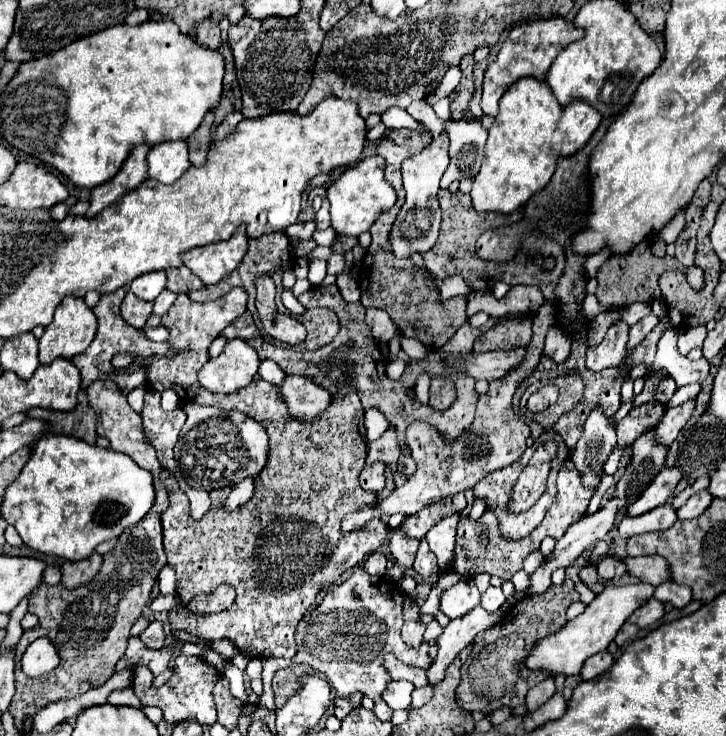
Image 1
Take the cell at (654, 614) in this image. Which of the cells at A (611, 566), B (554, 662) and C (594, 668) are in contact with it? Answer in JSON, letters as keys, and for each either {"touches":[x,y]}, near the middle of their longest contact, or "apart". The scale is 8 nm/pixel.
{"A":"apart","B":{"touches":[639,607]},"C":"apart"}

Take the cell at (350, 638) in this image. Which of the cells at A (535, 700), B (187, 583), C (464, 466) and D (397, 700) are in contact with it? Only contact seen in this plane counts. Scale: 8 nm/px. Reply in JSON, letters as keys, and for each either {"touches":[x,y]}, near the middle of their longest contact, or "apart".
{"A":"apart","B":{"touches":[294,637]},"C":"apart","D":{"touches":[382,699]}}

